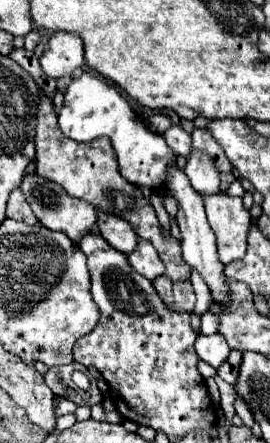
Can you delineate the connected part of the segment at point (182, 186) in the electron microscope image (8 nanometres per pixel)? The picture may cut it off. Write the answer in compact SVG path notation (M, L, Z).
M171 167L169 169L169 177L167 177L167 185L165 185L167 193L173 195L179 203L179 211L177 211L177 223L179 223L179 229L183 233L183 259L201 273L201 277L205 279L205 283L209 285L209 291L213 295L213 303L221 305L221 307L227 307L231 303L229 299L229 281L227 277L223 275L223 269L225 265L221 263L221 259L217 259L217 241L215 241L215 235L213 235L213 229L209 227L207 223L207 217L205 217L205 207L203 207L203 199L197 191L193 191L187 175L183 171L179 171L177 167Z

